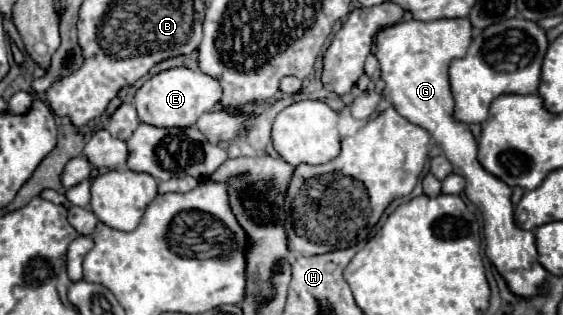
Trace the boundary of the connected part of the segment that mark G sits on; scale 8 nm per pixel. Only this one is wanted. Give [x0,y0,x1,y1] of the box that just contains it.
[376,18,546,298]

